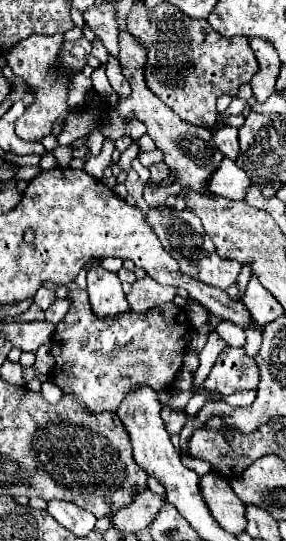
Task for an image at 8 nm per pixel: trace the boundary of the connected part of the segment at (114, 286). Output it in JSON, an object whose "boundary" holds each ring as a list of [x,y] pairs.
{"boundary":[[[91,266],[87,270],[87,292],[91,310],[99,318],[119,316],[131,310],[121,290],[121,280],[117,278],[117,274],[107,272],[101,266]]]}

